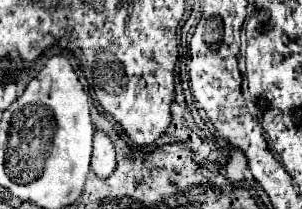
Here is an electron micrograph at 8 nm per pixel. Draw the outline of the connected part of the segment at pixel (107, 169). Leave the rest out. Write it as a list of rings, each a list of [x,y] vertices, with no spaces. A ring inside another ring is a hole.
[[[95,132],[93,138],[93,156],[91,156],[91,172],[97,178],[109,178],[115,170],[115,148],[105,132]]]

